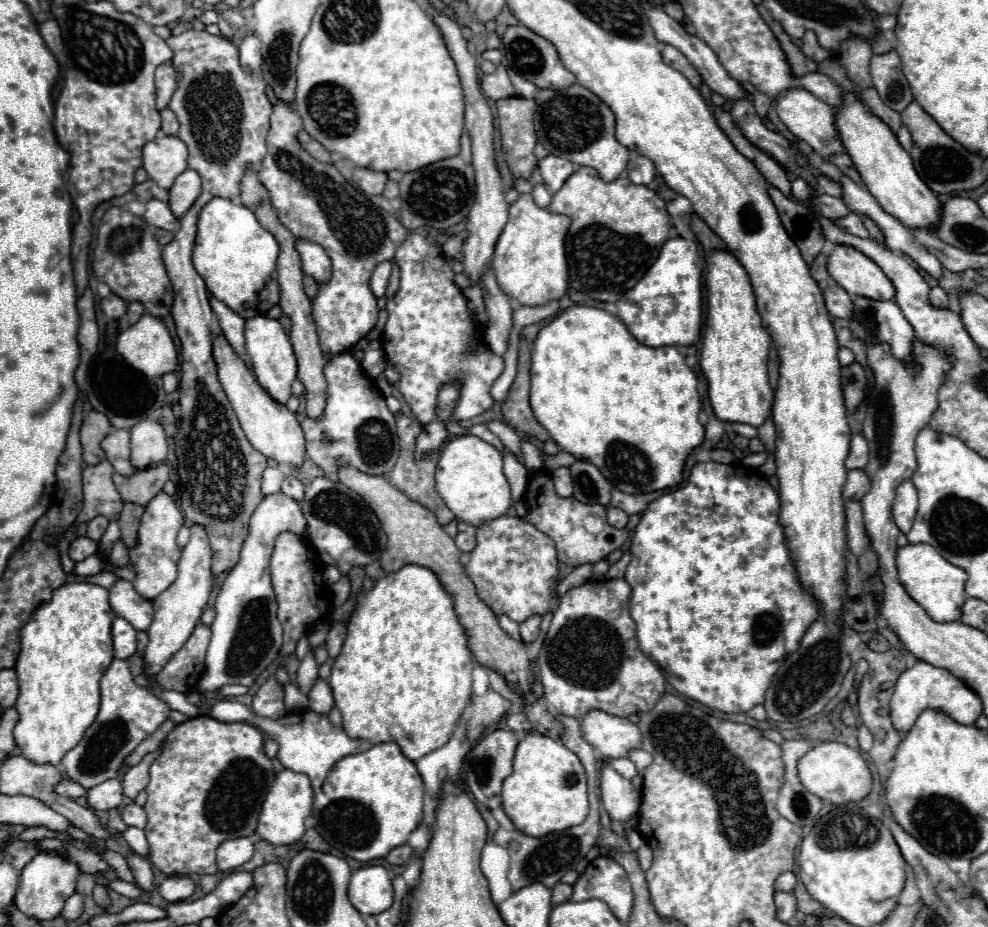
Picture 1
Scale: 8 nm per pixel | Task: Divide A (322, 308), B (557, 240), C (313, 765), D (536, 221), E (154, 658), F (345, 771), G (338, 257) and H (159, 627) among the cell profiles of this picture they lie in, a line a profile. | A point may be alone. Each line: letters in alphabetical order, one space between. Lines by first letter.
A G
B D
C
E H
F

